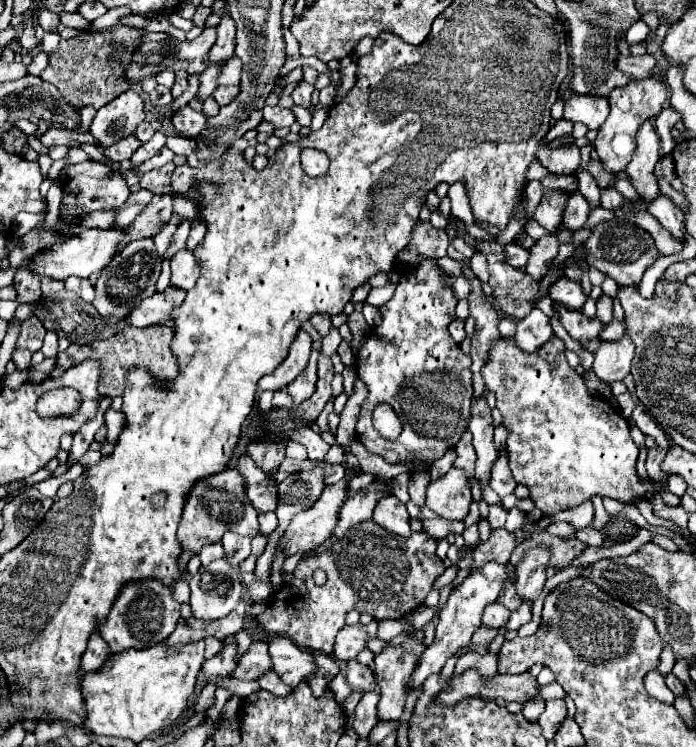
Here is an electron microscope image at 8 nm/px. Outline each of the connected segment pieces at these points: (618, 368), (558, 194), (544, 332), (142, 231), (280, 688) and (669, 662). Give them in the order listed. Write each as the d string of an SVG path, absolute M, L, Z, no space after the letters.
M624 334L616 342L602 342L594 352L594 372L604 382L612 384L630 374L630 362L634 358L634 344Z
M548 190L548 192L544 192L542 202L532 218L548 232L554 232L554 228L562 222L562 212L566 206L564 202L566 202L564 190Z
M534 308L532 314L518 320L514 342L516 346L520 346L520 350L536 352L548 340L550 340L550 318L542 310Z
M154 196L150 204L134 218L134 222L128 226L128 242L140 240L140 238L154 238L162 228L160 222L168 222L172 214L172 198L166 196Z
M274 670L266 672L264 676L260 676L258 682L260 682L260 688L262 688L262 690L268 690L268 692L274 694L274 696L282 696L282 698L284 698L284 696L292 694L292 688L288 688Z
M666 648L666 650L662 652L662 662L660 662L658 670L660 670L662 676L666 676L666 674L672 672L672 668L674 668L674 654L672 654L670 648Z

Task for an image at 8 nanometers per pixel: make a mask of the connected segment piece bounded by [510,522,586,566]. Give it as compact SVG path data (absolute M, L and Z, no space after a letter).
M528 522L528 524L524 526L526 530L532 532L532 538L526 540L526 542L522 542L520 546L516 546L516 550L512 552L512 558L510 558L512 564L518 564L518 562L520 562L520 558L524 556L524 550L526 550L526 548L538 546L538 544L550 548L550 552L552 552L550 566L566 566L566 564L570 564L576 556L580 556L580 554L584 552L584 548L586 548L586 544L580 542L580 540L576 540L576 538L570 538L570 540L568 540L568 538L558 538L558 536L548 534L546 530L534 532L534 526L536 526L536 522Z

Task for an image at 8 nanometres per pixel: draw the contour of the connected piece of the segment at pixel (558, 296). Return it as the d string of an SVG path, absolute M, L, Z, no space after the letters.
M562 276L552 288L550 288L550 298L562 306L568 306L572 310L580 310L586 302L586 294L582 290L580 280L568 280Z

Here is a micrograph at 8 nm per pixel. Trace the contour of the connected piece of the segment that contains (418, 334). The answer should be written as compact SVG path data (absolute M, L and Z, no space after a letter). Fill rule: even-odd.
M428 258L420 262L420 266L412 274L402 274L400 284L398 284L398 294L390 298L390 308L392 314L384 314L388 310L388 304L380 308L382 312L382 322L378 328L374 328L370 336L370 344L362 344L358 350L358 362L356 362L356 374L358 378L366 384L368 396L362 402L358 424L356 424L356 434L358 440L366 446L368 452L382 456L390 464L400 464L400 462L412 462L416 458L432 458L438 460L442 454L450 448L456 446L460 440L462 432L468 428L468 418L470 418L470 400L472 400L472 372L470 372L470 358L460 350L460 346L452 340L448 332L448 324L456 318L454 310L458 304L456 294L452 288L444 282L444 270L438 266L436 258ZM408 382L408 400L404 400L404 390ZM378 404L390 404L394 412L400 416L402 421L402 434L396 440L388 440L380 436L378 430L372 426L372 410Z

